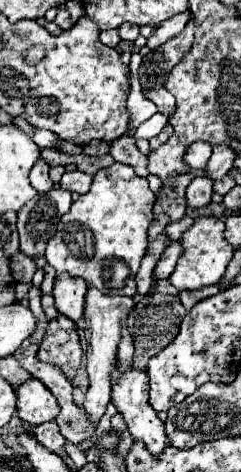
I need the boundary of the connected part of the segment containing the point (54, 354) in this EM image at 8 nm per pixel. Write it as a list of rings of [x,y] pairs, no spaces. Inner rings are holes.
[[[65,316],[51,320],[47,334],[41,342],[41,348],[37,352],[37,358],[59,366],[63,374],[71,380],[81,362],[81,344],[75,322]]]

